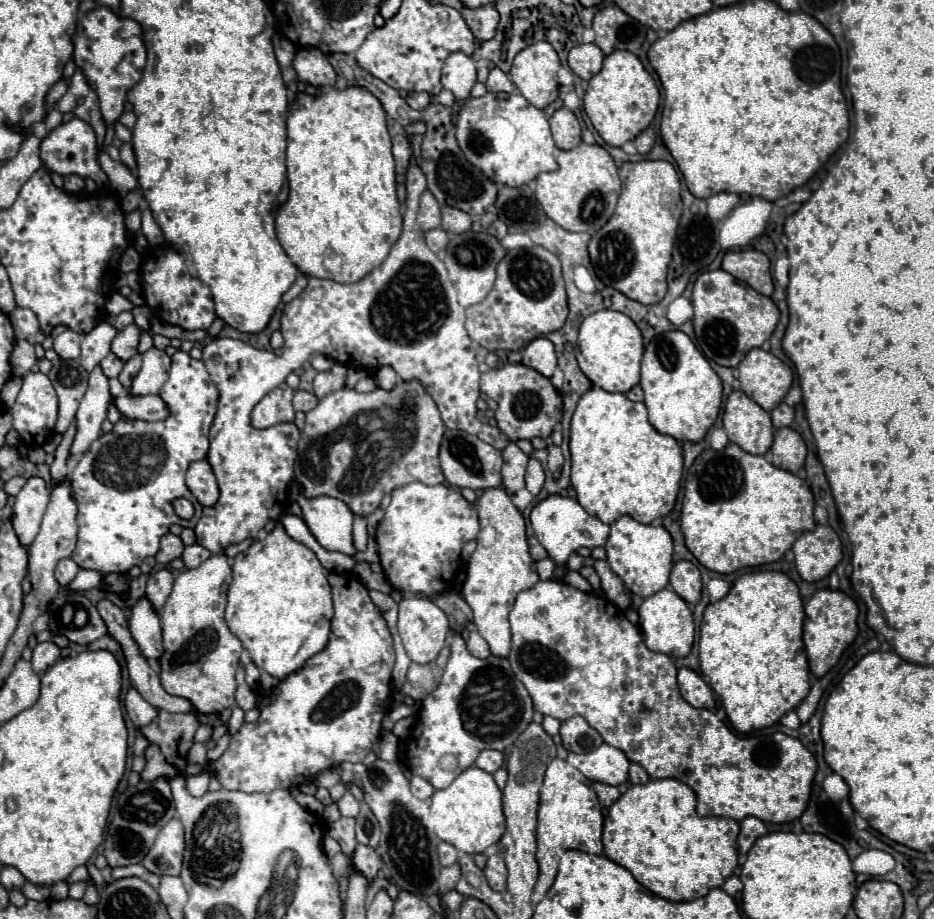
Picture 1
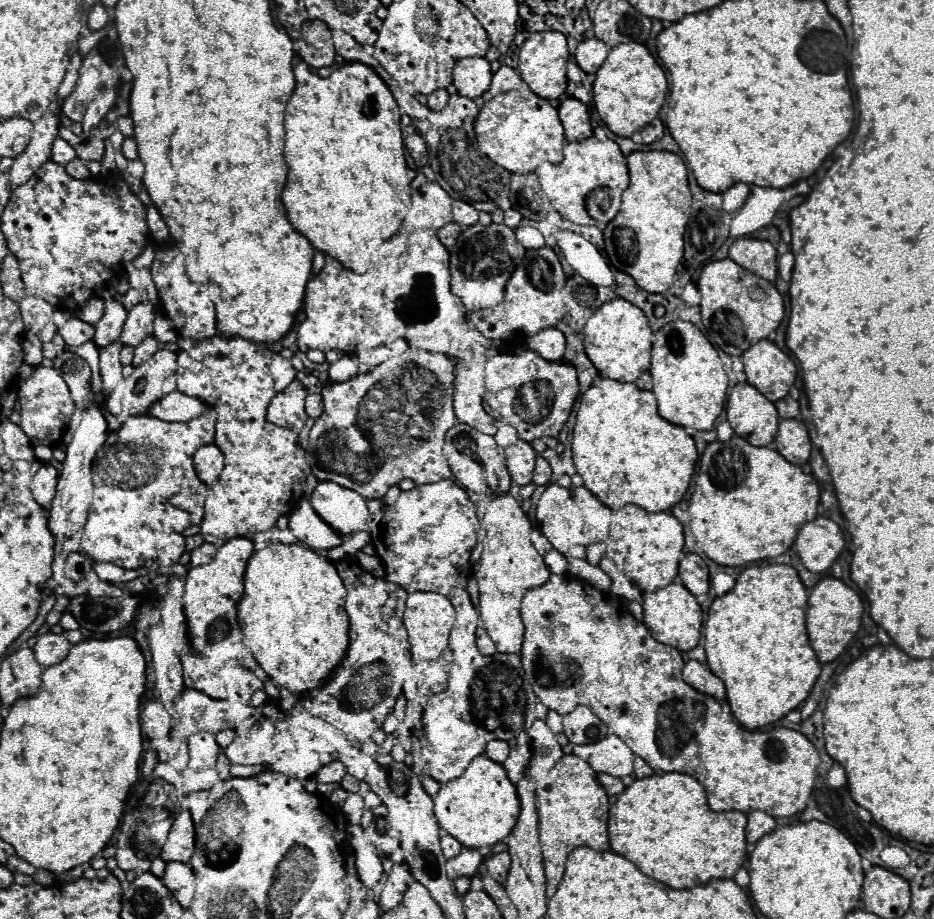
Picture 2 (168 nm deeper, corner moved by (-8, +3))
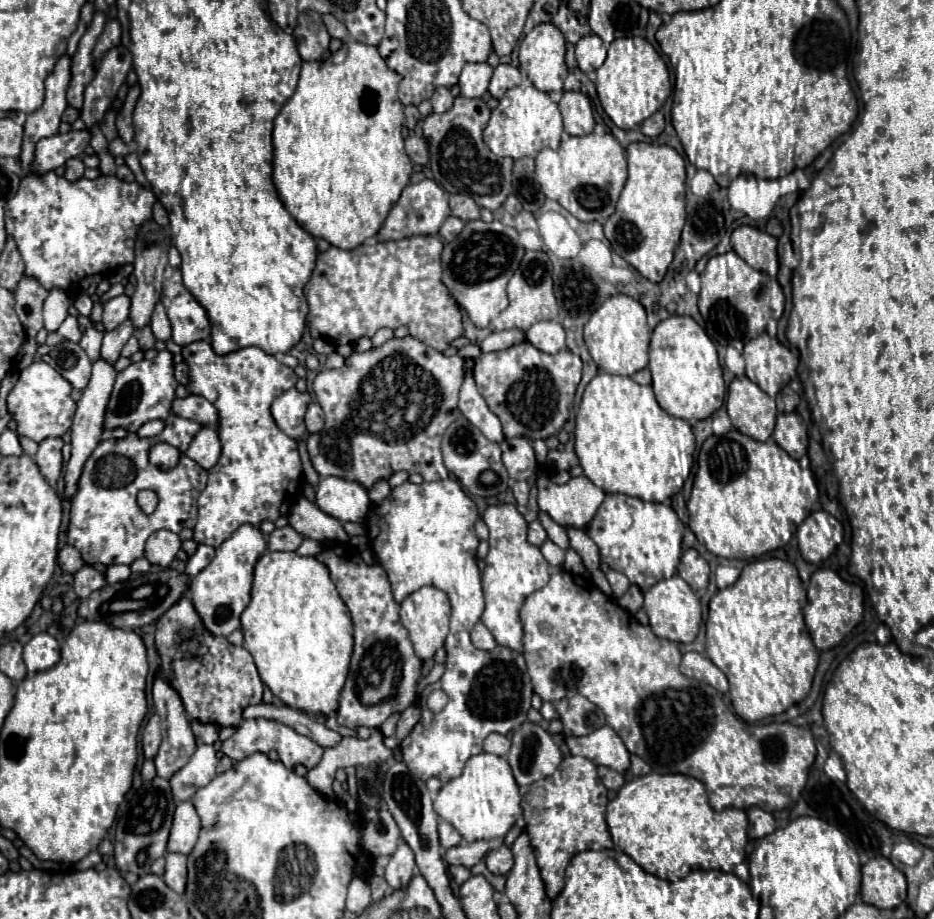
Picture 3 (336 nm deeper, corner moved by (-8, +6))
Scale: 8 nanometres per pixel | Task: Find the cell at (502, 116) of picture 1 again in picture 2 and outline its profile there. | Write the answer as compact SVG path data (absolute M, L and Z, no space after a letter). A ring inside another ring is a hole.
M529 88L501 92L479 108L473 124L479 150L497 166L513 174L535 172L541 164L561 164L565 158L565 141L557 110L545 100L533 94Z

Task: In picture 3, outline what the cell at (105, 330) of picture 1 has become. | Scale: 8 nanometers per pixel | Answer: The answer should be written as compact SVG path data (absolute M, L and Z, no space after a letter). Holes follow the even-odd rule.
M117 295L105 303L105 311L103 311L105 331L115 329L117 325L121 325L121 321L129 317L129 305L131 305L131 299L127 295Z

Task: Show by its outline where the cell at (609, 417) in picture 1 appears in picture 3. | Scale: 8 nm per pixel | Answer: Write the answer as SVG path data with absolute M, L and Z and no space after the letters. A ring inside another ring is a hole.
M599 373L585 387L583 401L577 411L575 453L585 475L605 493L625 493L643 501L661 503L679 493L685 479L690 476L694 464L695 437L687 421L671 417L659 407L651 385L639 385L631 377Z

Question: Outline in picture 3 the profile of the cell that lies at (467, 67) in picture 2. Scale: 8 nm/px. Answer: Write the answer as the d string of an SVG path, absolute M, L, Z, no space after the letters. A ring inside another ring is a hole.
M469 63L461 71L459 87L463 97L483 97L487 93L489 81L493 75L493 67L489 63Z

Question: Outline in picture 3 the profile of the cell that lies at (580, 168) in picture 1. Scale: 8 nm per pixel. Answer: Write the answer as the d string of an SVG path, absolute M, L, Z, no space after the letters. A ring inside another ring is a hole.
M609 132L567 137L559 149L543 149L535 157L535 175L545 197L561 203L579 221L605 223L615 211L619 193L627 181L625 151Z

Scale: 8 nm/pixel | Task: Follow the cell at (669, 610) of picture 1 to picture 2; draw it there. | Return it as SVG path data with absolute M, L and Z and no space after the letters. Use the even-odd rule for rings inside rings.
M673 582L661 590L645 594L643 608L645 608L645 624L657 642L673 646L681 652L697 646L701 632L701 608L695 596L681 582Z

